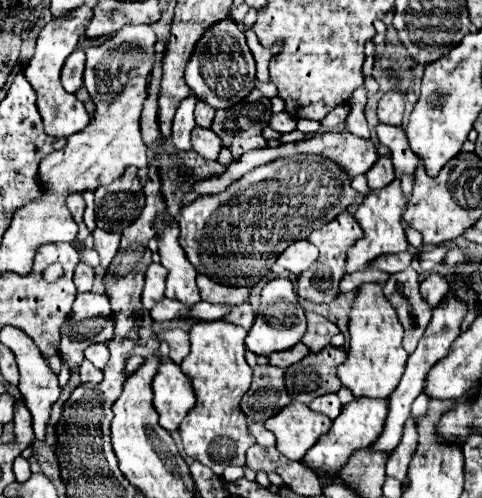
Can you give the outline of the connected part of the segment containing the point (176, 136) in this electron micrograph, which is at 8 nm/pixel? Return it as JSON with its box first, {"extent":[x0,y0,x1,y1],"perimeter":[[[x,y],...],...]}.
{"extent":[172,96,196,150],"perimeter":[[[190,96],[180,102],[176,116],[174,116],[174,126],[172,126],[172,144],[178,150],[190,150],[190,132],[196,126],[194,122],[194,104],[196,98]]]}

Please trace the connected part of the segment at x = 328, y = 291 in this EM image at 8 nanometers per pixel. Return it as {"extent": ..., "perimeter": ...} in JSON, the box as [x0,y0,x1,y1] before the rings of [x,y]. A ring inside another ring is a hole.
{"extent":[298,212,362,304],"perimeter":[[[342,212],[340,216],[336,216],[336,220],[332,220],[330,224],[322,226],[320,230],[314,230],[310,234],[310,242],[318,248],[318,260],[312,264],[312,268],[308,268],[306,272],[300,274],[298,278],[298,294],[306,300],[312,300],[316,304],[328,304],[338,296],[338,284],[344,278],[344,266],[346,266],[346,252],[348,248],[362,238],[360,226],[356,224],[356,218],[350,212]]]}

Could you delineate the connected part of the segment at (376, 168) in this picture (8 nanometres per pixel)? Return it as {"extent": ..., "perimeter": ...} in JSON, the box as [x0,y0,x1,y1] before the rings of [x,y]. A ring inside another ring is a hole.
{"extent":[366,156,394,190],"perimeter":[[[380,156],[378,162],[366,174],[366,180],[372,190],[380,190],[380,188],[388,186],[394,180],[394,168],[392,168],[390,156]]]}

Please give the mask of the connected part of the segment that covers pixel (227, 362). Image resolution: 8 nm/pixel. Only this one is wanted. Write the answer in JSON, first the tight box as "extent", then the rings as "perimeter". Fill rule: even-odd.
{"extent":[180,320,256,476],"perimeter":[[[224,320],[198,322],[190,330],[190,354],[180,364],[196,394],[196,406],[180,424],[184,452],[218,476],[226,466],[244,466],[246,450],[256,442],[254,436],[248,434],[244,412],[240,408],[240,400],[244,392],[248,392],[252,380],[252,368],[244,360],[244,338],[246,330],[236,324]]]}

